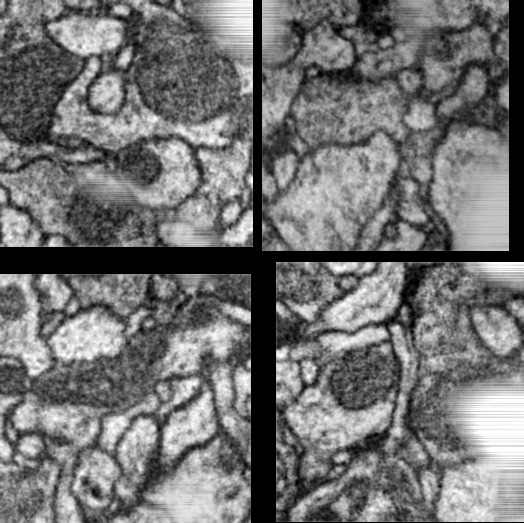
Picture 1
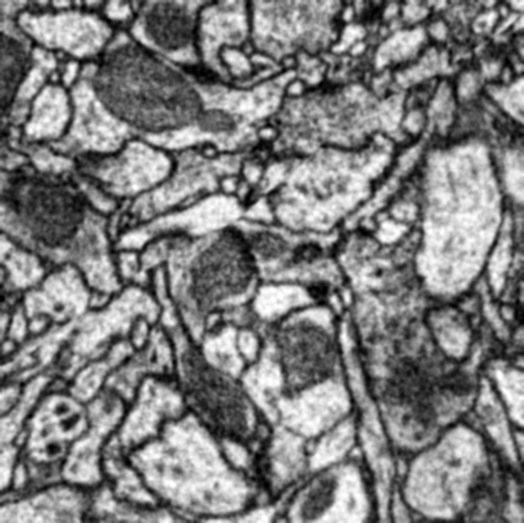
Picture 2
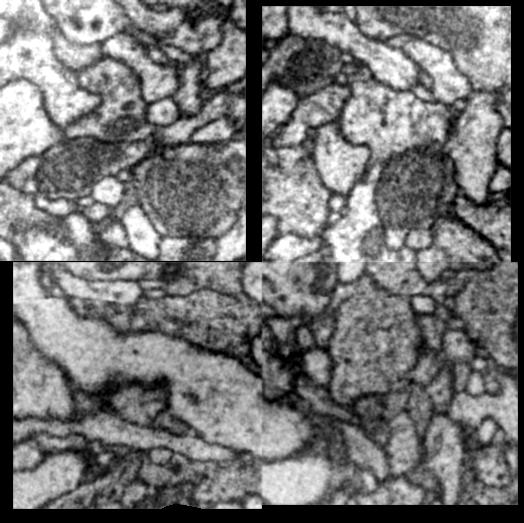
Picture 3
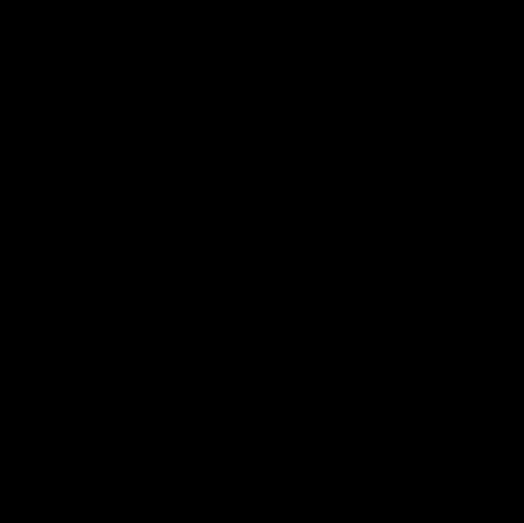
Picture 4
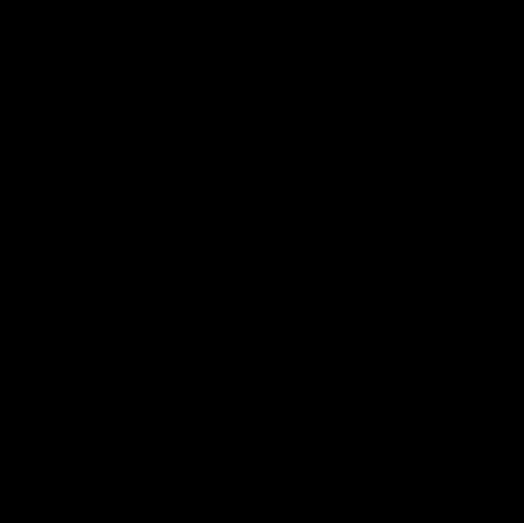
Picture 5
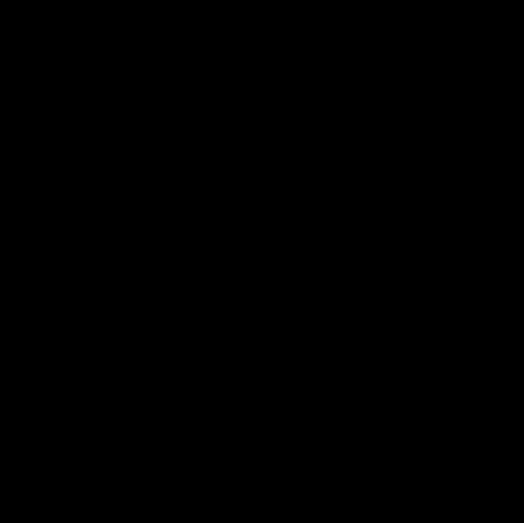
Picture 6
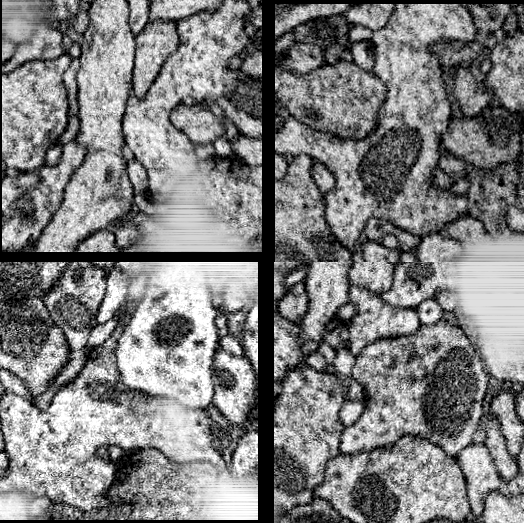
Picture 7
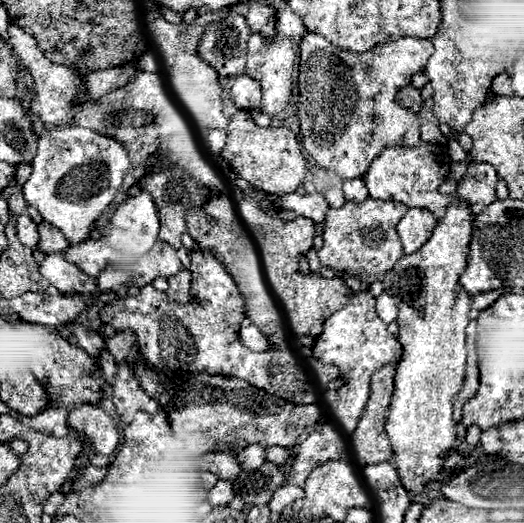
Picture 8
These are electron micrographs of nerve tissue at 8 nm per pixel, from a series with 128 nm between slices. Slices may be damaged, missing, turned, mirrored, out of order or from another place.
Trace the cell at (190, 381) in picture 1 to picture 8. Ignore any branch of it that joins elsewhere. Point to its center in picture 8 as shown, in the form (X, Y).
(349, 105)

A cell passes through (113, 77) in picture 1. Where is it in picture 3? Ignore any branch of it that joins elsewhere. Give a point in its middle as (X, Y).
(389, 66)

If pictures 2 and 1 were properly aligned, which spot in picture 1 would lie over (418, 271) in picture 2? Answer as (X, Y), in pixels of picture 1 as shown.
(474, 283)

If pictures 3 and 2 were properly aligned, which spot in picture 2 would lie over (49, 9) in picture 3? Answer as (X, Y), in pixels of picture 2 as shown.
(57, 449)

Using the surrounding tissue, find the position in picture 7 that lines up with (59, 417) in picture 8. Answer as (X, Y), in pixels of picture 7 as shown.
(500, 110)

